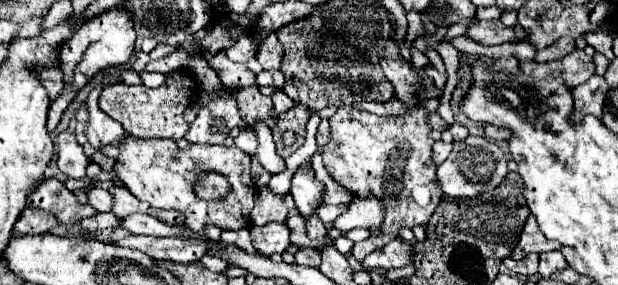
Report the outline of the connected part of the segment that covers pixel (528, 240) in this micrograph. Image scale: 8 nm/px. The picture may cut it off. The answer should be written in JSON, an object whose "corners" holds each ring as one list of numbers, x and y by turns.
{"corners":[[529,216,529,220,527,220,527,224,525,224,525,228,523,228,523,232,521,232,521,238,519,238,519,244,517,244,517,248,513,250,513,260,521,260,525,254,529,254,529,252,537,252,537,254,541,254,541,252,551,252,551,250,559,250,561,248,561,244,559,242,555,242,555,240,547,240,543,234,541,234,541,230,539,230,539,226,537,226,537,220,533,220,531,216]]}

